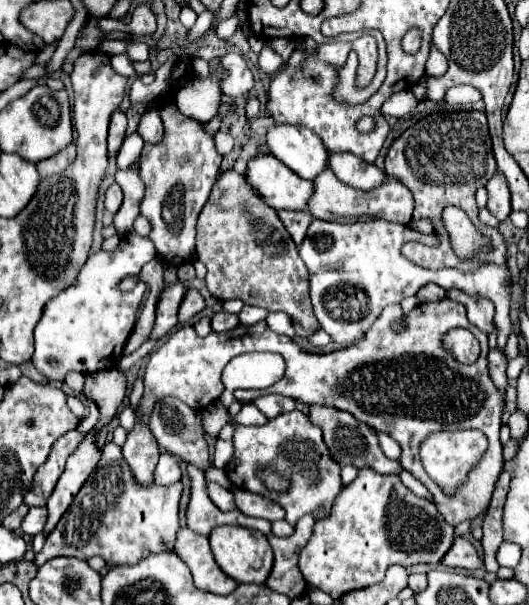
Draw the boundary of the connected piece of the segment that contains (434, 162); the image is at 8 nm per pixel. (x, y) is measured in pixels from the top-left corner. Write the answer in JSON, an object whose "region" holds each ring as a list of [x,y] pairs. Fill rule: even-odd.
{"region":[[[437,111],[427,117],[421,117],[415,125],[411,125],[401,137],[393,141],[385,155],[385,169],[387,175],[399,179],[411,193],[415,201],[413,219],[429,217],[435,225],[437,235],[441,235],[443,243],[439,249],[425,247],[421,243],[405,243],[401,247],[401,255],[409,259],[411,263],[429,269],[439,271],[445,267],[473,267],[475,259],[489,257],[493,263],[505,263],[505,241],[503,235],[497,229],[491,229],[477,219],[477,203],[475,203],[475,191],[495,175],[495,157],[491,151],[491,137],[487,129],[487,117],[483,111]],[[447,205],[455,205],[463,209],[471,223],[491,241],[491,251],[483,251],[473,255],[471,259],[459,259],[455,261],[455,253],[451,247],[451,239],[447,235],[447,229],[443,227],[443,209]]]}

